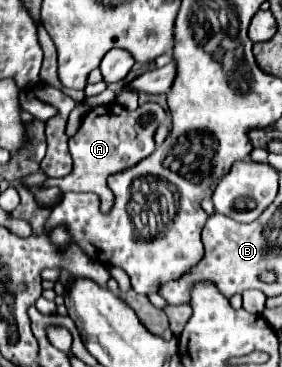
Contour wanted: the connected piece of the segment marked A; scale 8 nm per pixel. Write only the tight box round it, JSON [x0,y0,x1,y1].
[43,102,168,214]

